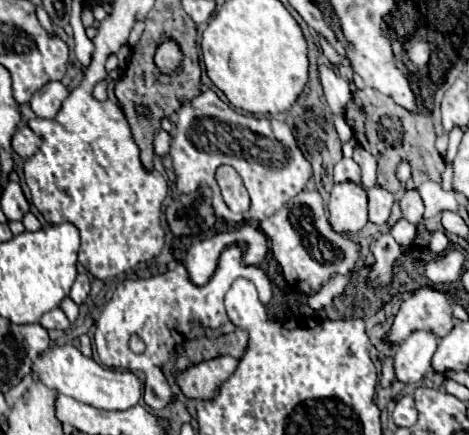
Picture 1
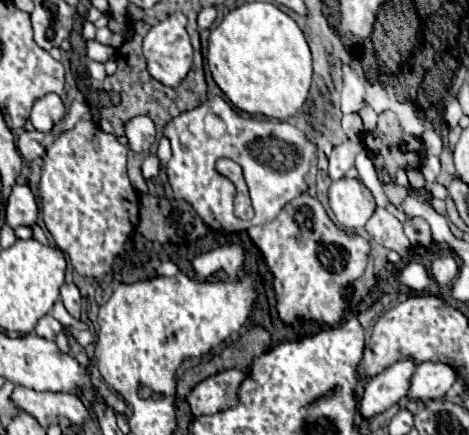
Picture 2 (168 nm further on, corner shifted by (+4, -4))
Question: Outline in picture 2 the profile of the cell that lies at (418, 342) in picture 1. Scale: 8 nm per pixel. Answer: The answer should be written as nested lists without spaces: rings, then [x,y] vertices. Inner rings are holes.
[[[408,358],[408,360],[398,360],[384,372],[376,374],[364,388],[360,400],[360,414],[364,418],[370,418],[378,412],[384,412],[392,404],[396,404],[402,396],[406,396],[414,370],[416,362]]]

